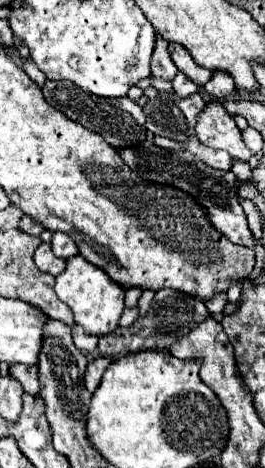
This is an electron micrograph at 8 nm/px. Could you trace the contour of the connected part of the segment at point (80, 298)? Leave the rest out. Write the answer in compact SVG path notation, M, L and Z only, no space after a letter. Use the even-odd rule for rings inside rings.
M75 255L67 261L65 271L57 277L55 291L57 297L71 307L75 315L75 323L81 325L89 335L101 337L119 327L119 319L125 309L125 287L109 279L109 275L103 269L91 265L81 255Z

